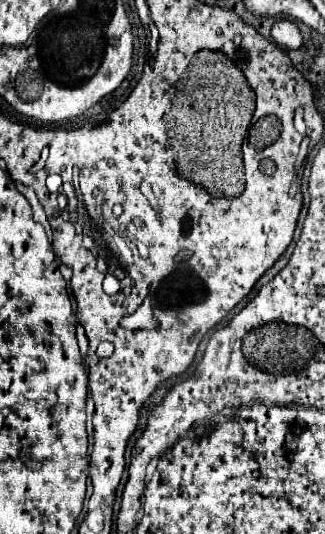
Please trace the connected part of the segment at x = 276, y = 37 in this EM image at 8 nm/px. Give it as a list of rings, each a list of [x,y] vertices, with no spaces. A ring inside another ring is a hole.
[[[289,19],[275,21],[275,25],[271,29],[271,37],[277,45],[281,45],[285,49],[297,49],[301,45],[299,27],[295,21],[289,21]]]

